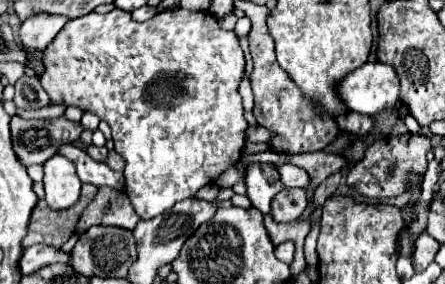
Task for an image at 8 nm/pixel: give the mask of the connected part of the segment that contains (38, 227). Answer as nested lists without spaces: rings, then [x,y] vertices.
[[[82,185],[80,203],[76,207],[70,207],[68,211],[52,211],[44,199],[36,203],[32,209],[32,219],[28,223],[28,235],[22,241],[22,247],[30,247],[34,243],[44,243],[50,247],[64,245],[74,233],[76,223],[84,211],[84,207],[94,199],[96,187],[94,185]]]

